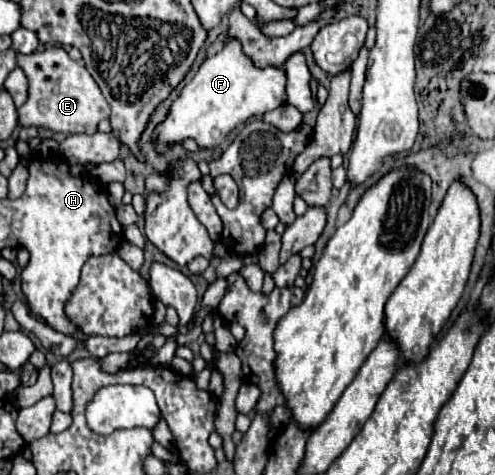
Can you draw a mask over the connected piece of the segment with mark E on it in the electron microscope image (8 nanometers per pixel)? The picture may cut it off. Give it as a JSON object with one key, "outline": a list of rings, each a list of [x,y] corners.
{"outline":[[[61,46],[37,50],[33,54],[17,54],[17,66],[29,80],[27,102],[17,110],[19,126],[45,128],[55,134],[95,134],[97,124],[109,118],[109,104],[87,68],[67,56]]]}

